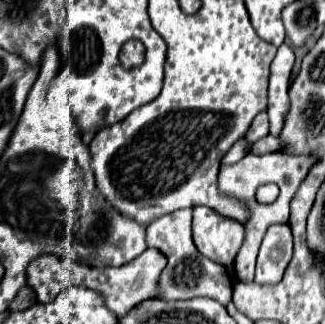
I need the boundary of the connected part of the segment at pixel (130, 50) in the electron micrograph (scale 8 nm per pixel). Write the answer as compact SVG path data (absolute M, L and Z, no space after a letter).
M127 41L127 43L123 43L119 55L121 55L119 61L125 69L139 67L143 63L143 57L145 57L145 45L141 41Z

